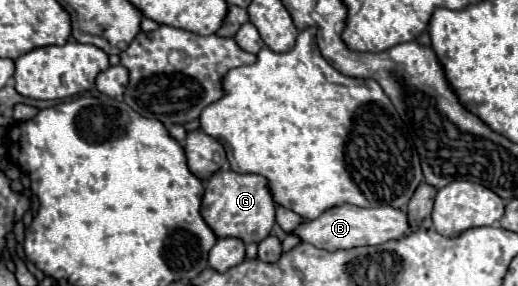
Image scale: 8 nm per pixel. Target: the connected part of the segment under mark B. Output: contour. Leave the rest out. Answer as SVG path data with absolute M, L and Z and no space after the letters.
M344 203L340 207L330 207L324 211L324 215L312 219L312 221L300 221L298 227L292 231L302 243L312 243L314 247L326 249L326 251L340 251L340 249L354 249L364 245L380 245L392 239L400 239L410 229L408 217L404 211L394 207L374 207L374 209L362 209L350 203Z

